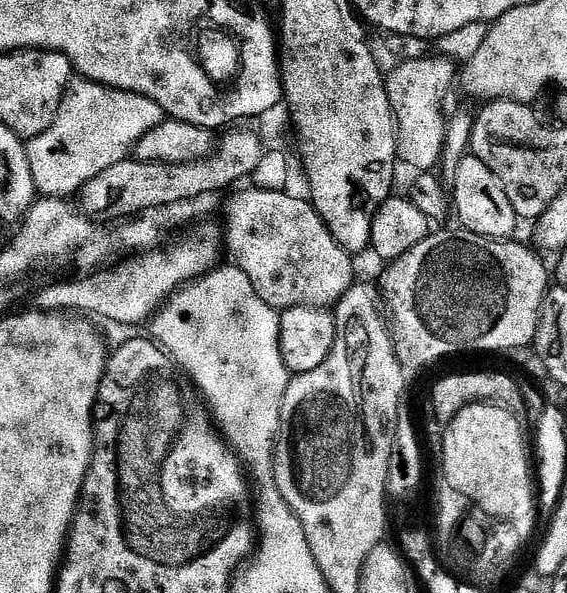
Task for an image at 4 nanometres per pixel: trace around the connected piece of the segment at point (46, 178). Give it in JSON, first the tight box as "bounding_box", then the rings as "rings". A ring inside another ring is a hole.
{"bounding_box":[25,77,165,199],"rings":[[[75,77],[66,89],[50,127],[25,143],[35,191],[60,199],[70,196],[66,194],[77,195],[82,187],[100,176],[104,168],[125,161],[135,143],[165,118],[163,110],[150,97]]]}

